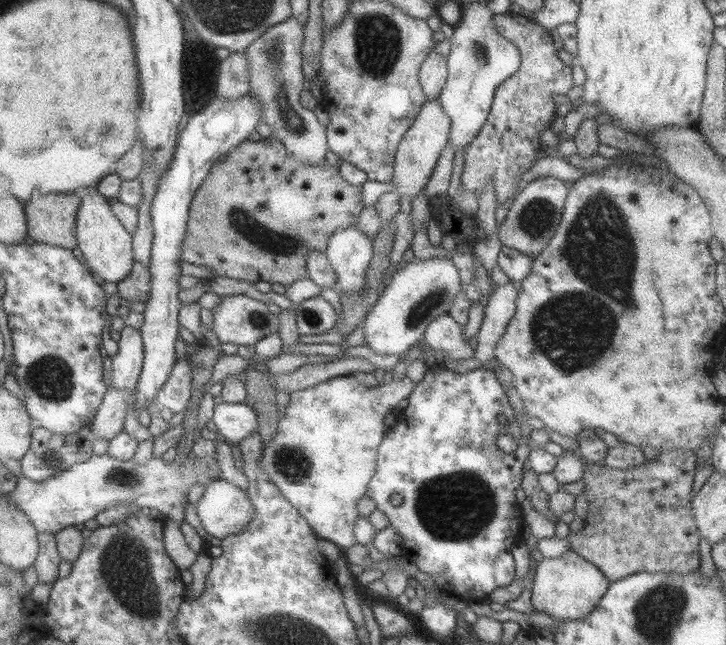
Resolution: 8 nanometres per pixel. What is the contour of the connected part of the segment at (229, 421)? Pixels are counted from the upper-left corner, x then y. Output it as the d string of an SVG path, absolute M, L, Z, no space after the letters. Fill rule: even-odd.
M222 401L213 404L211 422L214 424L213 429L219 431L229 445L241 442L258 430L257 411L244 402L231 404Z

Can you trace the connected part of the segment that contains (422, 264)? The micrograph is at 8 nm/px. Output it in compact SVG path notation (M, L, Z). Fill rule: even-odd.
M449 258L412 260L398 268L389 284L368 309L360 325L363 345L381 355L400 355L422 338L429 322L449 310L459 290L457 268Z

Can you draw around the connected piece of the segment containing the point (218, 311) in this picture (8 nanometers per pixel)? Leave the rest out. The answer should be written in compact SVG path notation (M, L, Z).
M243 294L222 296L213 313L212 331L219 343L231 342L241 346L254 345L267 334L278 333L279 322L266 303Z

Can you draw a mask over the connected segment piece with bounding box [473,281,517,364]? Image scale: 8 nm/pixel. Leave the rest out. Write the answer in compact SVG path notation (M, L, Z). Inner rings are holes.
M507 281L504 285L497 285L491 292L489 299L483 307L483 321L476 336L476 344L473 350L473 358L476 358L481 364L486 363L493 357L493 347L499 341L501 335L506 330L507 324L515 314L517 290L515 286Z

